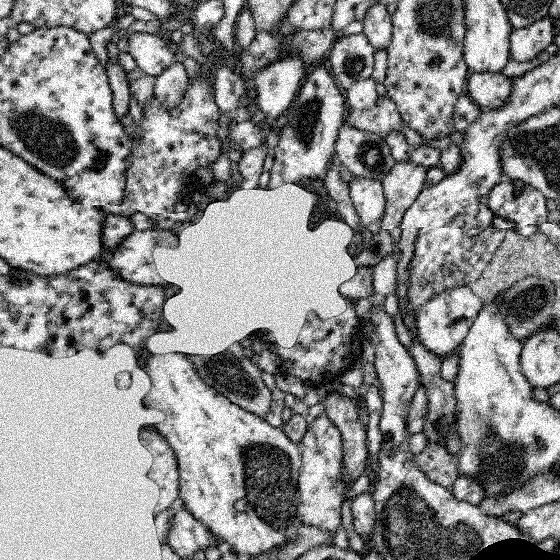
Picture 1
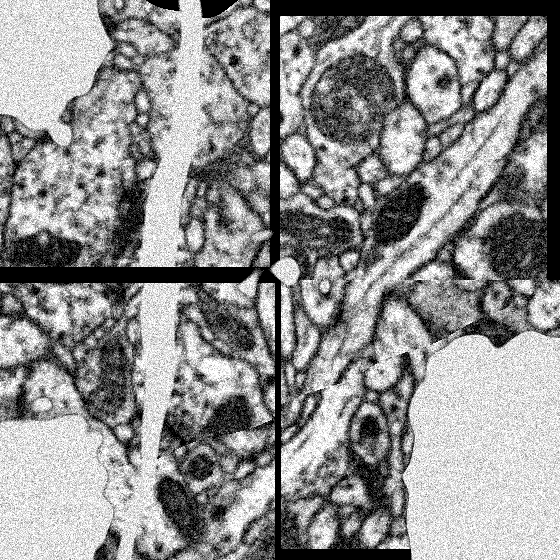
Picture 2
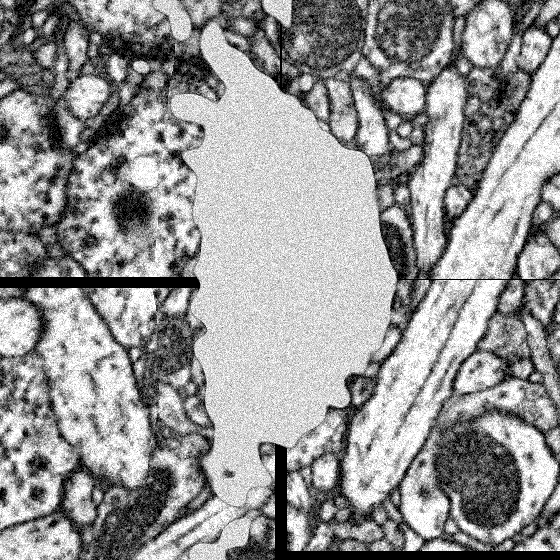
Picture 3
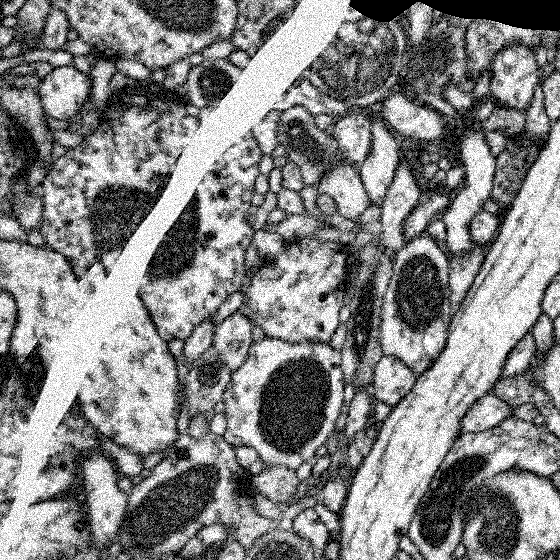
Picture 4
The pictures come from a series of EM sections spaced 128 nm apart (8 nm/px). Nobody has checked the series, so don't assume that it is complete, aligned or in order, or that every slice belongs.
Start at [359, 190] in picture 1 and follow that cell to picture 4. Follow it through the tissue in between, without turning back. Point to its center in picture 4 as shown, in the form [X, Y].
[415, 319]

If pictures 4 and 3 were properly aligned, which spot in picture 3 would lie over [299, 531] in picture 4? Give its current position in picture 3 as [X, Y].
[270, 515]

